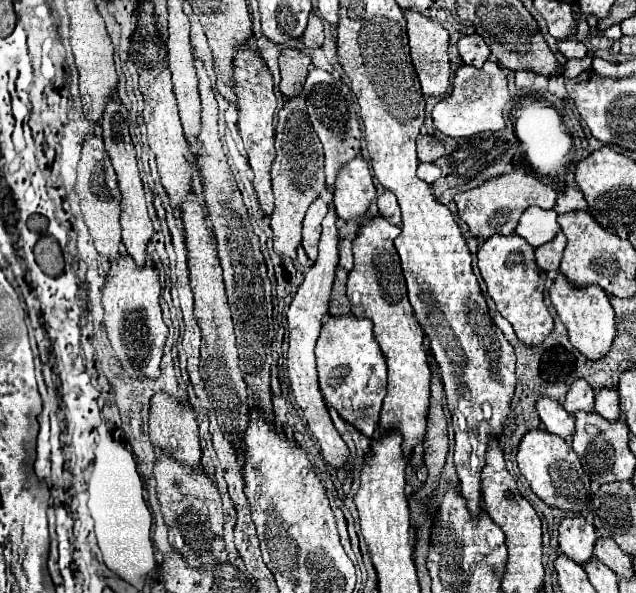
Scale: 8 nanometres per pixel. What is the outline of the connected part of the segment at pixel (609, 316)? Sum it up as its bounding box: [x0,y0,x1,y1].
[550,275,618,361]

